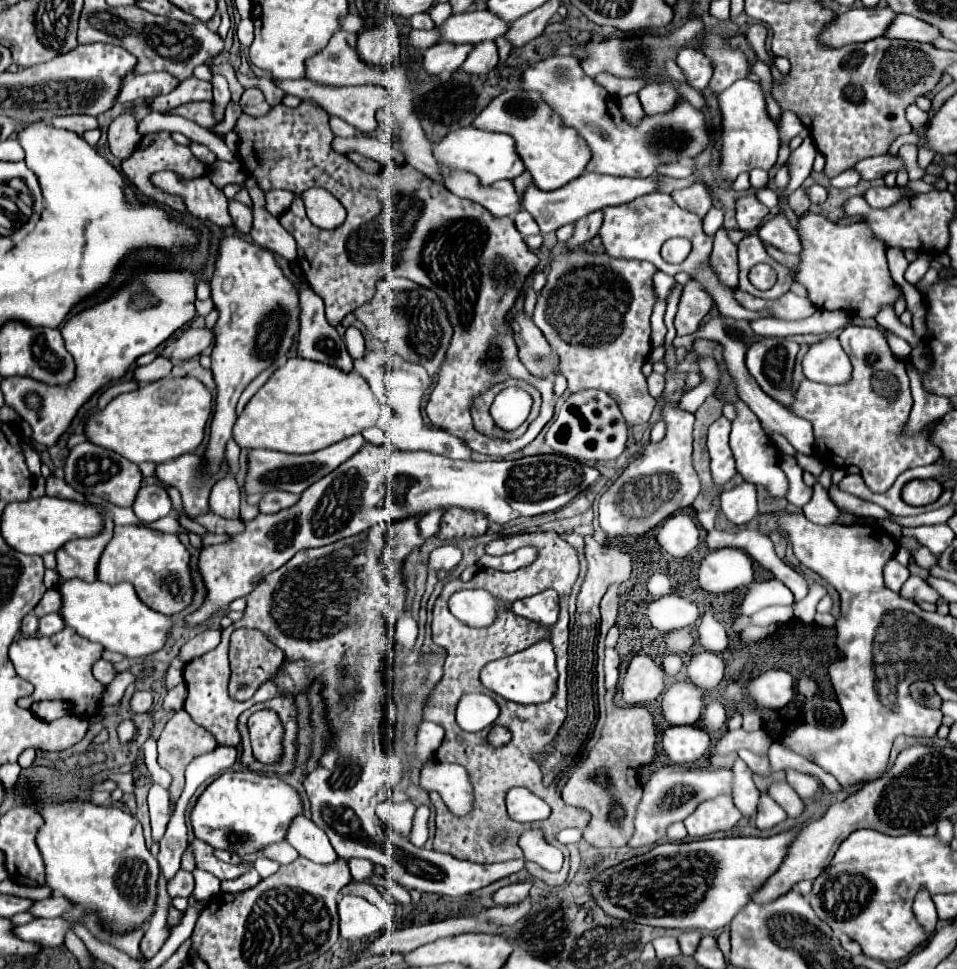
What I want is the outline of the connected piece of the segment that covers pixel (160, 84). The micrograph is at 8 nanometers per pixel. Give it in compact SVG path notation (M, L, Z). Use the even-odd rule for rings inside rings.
M152 72L152 74L130 74L124 80L118 100L120 102L134 102L144 98L156 98L160 94L172 92L180 80L168 72Z

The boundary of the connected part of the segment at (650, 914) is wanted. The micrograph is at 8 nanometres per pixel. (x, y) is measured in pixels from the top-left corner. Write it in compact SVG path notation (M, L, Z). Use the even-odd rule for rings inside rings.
M788 830L770 838L712 838L688 844L660 844L642 856L604 870L590 882L590 888L602 910L606 910L606 914L612 918L658 928L718 930L728 926L732 918L752 900L754 892L760 890L764 882L780 868L796 834L798 830Z

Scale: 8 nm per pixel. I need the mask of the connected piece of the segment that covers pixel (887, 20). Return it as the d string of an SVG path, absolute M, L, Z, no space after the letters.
M850 8L822 32L822 44L844 46L878 38L896 16L892 8Z

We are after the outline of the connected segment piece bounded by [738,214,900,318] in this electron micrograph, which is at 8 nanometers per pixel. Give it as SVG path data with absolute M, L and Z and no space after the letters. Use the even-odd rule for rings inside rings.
M806 214L806 216L810 218L798 218L798 234L802 240L802 252L800 252L800 262L796 268L782 266L774 258L770 258L758 234L750 234L740 240L738 244L738 260L740 260L738 288L740 290L750 292L752 296L758 296L758 298L776 300L784 296L794 282L798 282L806 288L808 298L814 302L816 308L846 310L862 318L874 318L884 304L894 304L898 300L900 292L894 280L890 278L890 270L886 264L886 246L874 236L874 232L864 222L840 226L822 214ZM760 262L770 264L778 274L776 286L772 286L766 292L754 288L748 280L748 270Z

